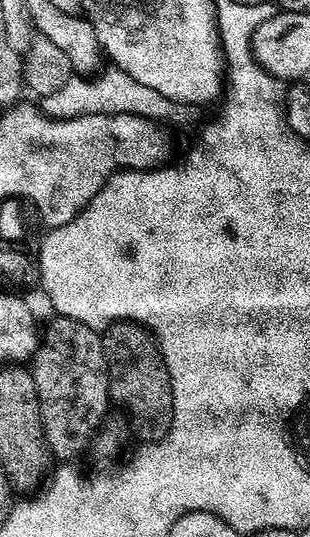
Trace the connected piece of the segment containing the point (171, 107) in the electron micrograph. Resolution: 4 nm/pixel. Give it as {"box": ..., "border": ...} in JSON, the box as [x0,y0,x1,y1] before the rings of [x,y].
{"box":[40,66,192,124],"border":[[[110,66],[107,72],[99,71],[94,75],[72,75],[70,80],[56,90],[54,94],[41,97],[40,111],[42,115],[51,120],[72,120],[77,116],[92,116],[102,114],[104,116],[128,115],[143,116],[146,120],[163,122],[171,120],[174,124],[182,124],[189,118],[192,112],[191,105],[182,104],[172,98],[164,98],[156,90],[149,86],[143,86],[136,82],[127,72]]]}

